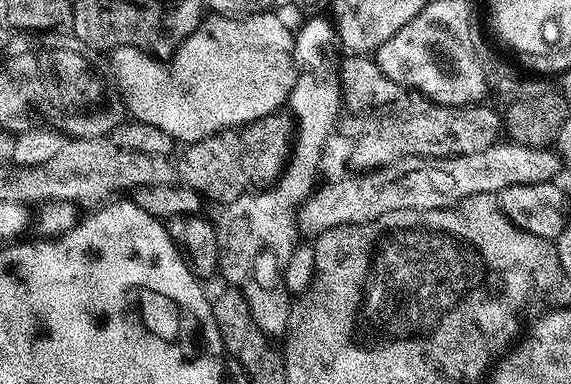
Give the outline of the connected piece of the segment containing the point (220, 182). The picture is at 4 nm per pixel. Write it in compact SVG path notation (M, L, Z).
M280 112L268 114L244 126L185 145L184 155L174 162L175 177L198 192L201 199L213 198L219 204L233 202L261 184L275 182L286 165L294 140L293 125L282 115Z

